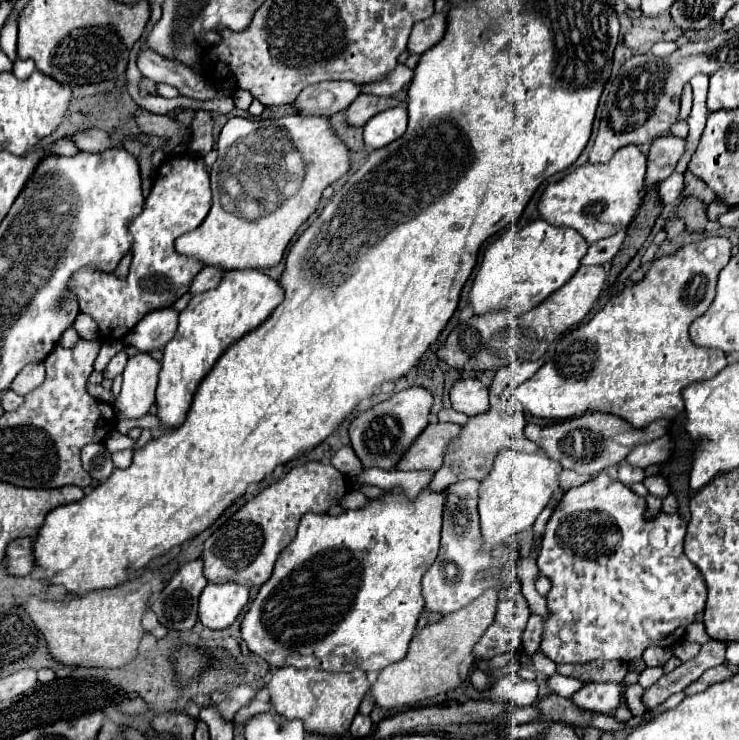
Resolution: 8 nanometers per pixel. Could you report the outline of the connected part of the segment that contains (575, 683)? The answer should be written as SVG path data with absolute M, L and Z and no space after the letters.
M553 674L549 680L547 680L547 686L553 694L557 696L565 696L569 698L573 692L577 692L583 684L575 678L569 678L569 676L561 676L561 674Z

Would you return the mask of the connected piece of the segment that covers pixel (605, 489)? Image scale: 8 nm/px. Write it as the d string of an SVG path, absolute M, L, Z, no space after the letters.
M601 472L597 478L569 488L553 510L541 550L539 570L551 580L547 598L549 614L543 618L543 638L539 652L555 664L585 664L593 660L639 660L649 646L673 646L675 630L687 628L705 610L707 584L697 566L683 554L687 520L679 514L659 512L653 520L645 518L647 502L629 486Z

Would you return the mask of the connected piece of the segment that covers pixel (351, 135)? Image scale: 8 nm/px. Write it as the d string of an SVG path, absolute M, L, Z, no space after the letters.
M339 112L335 114L333 118L329 118L331 122L331 128L335 130L335 134L351 148L351 150L363 150L365 144L363 144L363 130L361 128L351 128L347 122L345 122L345 112Z

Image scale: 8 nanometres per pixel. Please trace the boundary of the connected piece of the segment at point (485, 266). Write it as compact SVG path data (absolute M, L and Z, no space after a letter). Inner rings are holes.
M535 220L523 230L516 225L491 242L485 252L477 276L469 290L469 306L473 314L487 314L499 310L511 310L525 314L537 308L549 294L557 292L581 266L589 244L573 228L557 228L545 220Z

